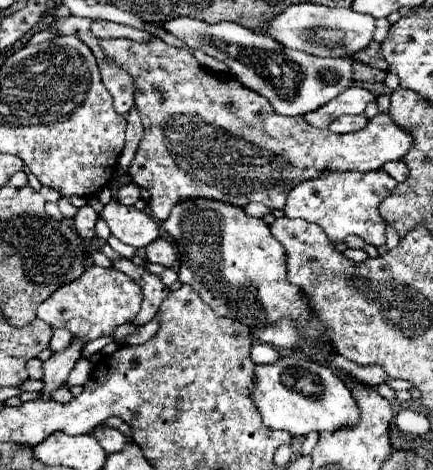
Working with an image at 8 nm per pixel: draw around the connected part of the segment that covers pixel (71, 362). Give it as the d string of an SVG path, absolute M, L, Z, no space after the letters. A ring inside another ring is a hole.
M74 337L72 343L62 349L62 351L56 351L52 353L52 357L48 361L44 361L44 391L40 393L42 397L52 397L52 393L62 385L66 383L66 377L70 375L70 371L74 369L74 365L78 363L78 359L82 357L82 349L84 349L84 341Z

